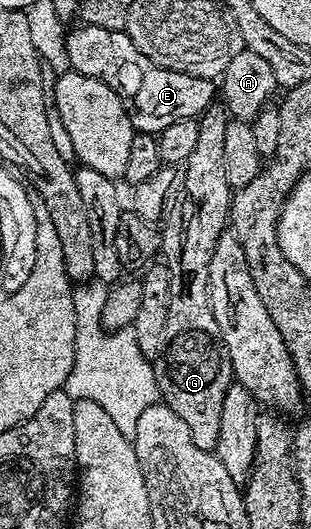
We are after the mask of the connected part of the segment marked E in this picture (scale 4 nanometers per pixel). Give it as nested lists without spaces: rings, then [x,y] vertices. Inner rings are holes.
[[[79,23],[65,33],[68,58],[73,71],[88,74],[104,82],[122,100],[124,110],[132,122],[135,132],[162,132],[172,122],[193,120],[201,116],[209,104],[215,103],[216,84],[214,80],[192,74],[180,74],[156,66],[126,36],[125,31],[104,30],[100,26]]]

